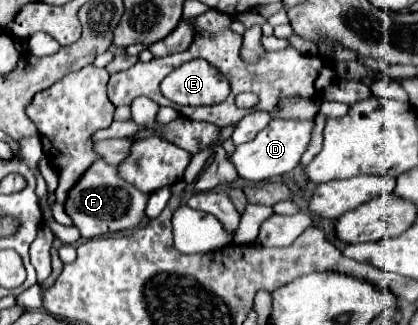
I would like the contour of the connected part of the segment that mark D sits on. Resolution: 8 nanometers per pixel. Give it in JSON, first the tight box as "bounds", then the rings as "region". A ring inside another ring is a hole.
{"bounds":[232,118,314,184],"region":[[[272,118],[270,124],[252,142],[236,146],[236,152],[232,154],[232,164],[236,166],[238,176],[242,176],[244,180],[250,180],[252,184],[258,184],[262,180],[288,174],[300,164],[300,158],[310,144],[312,130],[314,130],[314,118],[312,120]]]}

